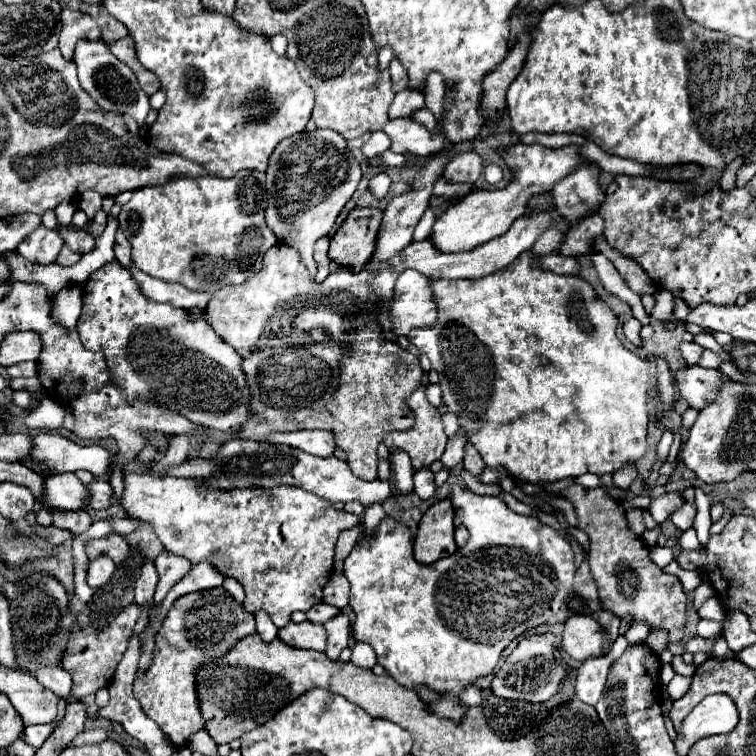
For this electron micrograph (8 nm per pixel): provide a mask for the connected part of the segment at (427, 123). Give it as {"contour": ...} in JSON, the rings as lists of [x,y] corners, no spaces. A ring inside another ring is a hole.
{"contour":[[[426,107],[416,110],[416,112],[414,112],[412,115],[412,120],[424,125],[431,133],[435,132],[436,130],[436,119]]]}

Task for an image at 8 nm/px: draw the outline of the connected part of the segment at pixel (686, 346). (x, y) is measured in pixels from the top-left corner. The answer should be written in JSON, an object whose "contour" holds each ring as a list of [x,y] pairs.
{"contour":[[[682,342],[680,350],[682,350],[682,356],[684,356],[686,364],[696,364],[700,360],[702,352],[704,352],[704,348],[696,342]]]}

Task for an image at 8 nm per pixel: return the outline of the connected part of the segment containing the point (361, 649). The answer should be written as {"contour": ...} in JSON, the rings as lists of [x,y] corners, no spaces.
{"contour":[[[358,642],[358,644],[352,648],[350,662],[352,662],[354,666],[360,666],[360,668],[372,668],[372,666],[376,664],[376,652],[372,650],[370,644]]]}

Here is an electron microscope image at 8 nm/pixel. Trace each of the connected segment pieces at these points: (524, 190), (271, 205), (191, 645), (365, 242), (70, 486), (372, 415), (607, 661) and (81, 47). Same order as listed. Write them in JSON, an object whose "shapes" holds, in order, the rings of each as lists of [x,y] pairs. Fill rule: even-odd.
{"shapes":[[[[514,144],[504,152],[504,162],[514,174],[514,182],[510,182],[502,190],[478,190],[464,196],[460,202],[452,204],[436,218],[428,240],[432,240],[434,248],[440,252],[466,252],[474,250],[476,246],[506,234],[508,226],[526,212],[528,200],[536,194],[548,192],[558,180],[568,176],[578,162],[584,158],[580,156],[580,146],[564,146],[564,148],[546,148],[540,144]]],[[[318,128],[314,132],[294,134],[282,140],[270,158],[266,172],[266,224],[276,234],[278,242],[300,252],[312,280],[317,273],[312,248],[316,240],[330,234],[336,216],[356,192],[360,178],[362,170],[356,156],[348,150],[346,140],[334,130]]],[[[222,586],[180,596],[172,604],[156,636],[156,656],[150,670],[136,674],[134,698],[174,746],[184,746],[192,732],[204,728],[194,684],[196,668],[224,656],[238,640],[252,632],[256,632],[254,614],[246,612]]],[[[354,208],[334,234],[328,256],[340,266],[350,266],[354,272],[362,270],[370,254],[374,254],[382,216],[384,210],[380,208]]],[[[74,474],[44,476],[42,498],[48,506],[58,510],[80,510],[80,506],[86,506],[86,496],[86,486]]],[[[378,324],[348,336],[346,354],[340,364],[340,388],[328,402],[334,416],[336,446],[348,454],[348,466],[354,476],[374,480],[378,472],[378,444],[392,430],[408,430],[414,426],[414,414],[406,408],[406,398],[422,380],[422,368],[414,354],[386,340]]],[[[620,636],[614,642],[610,654],[600,656],[600,658],[590,658],[580,666],[578,676],[576,676],[576,698],[578,700],[582,700],[584,704],[590,704],[590,706],[596,706],[598,698],[602,696],[602,690],[606,688],[608,670],[610,670],[612,662],[618,660],[620,654],[624,654],[626,644],[628,644],[628,640],[624,636]]],[[[86,38],[80,40],[76,44],[72,60],[78,66],[78,80],[80,80],[82,88],[98,102],[98,106],[102,110],[134,116],[138,126],[144,126],[146,114],[150,110],[148,96],[138,86],[138,80],[134,78],[134,72],[124,62],[120,62],[114,54],[110,54],[106,42],[102,42],[102,40],[86,40]]]]}

